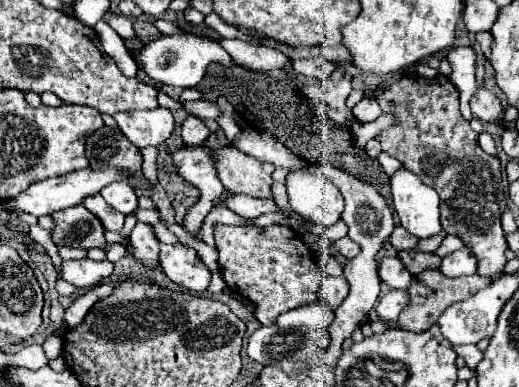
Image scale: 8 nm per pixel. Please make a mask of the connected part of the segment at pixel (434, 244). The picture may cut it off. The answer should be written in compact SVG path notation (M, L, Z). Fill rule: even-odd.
M442 230L442 232L438 232L438 236L432 236L430 240L420 240L420 242L416 244L416 250L422 250L422 252L434 252L434 250L442 244L444 238L446 238L446 232Z

